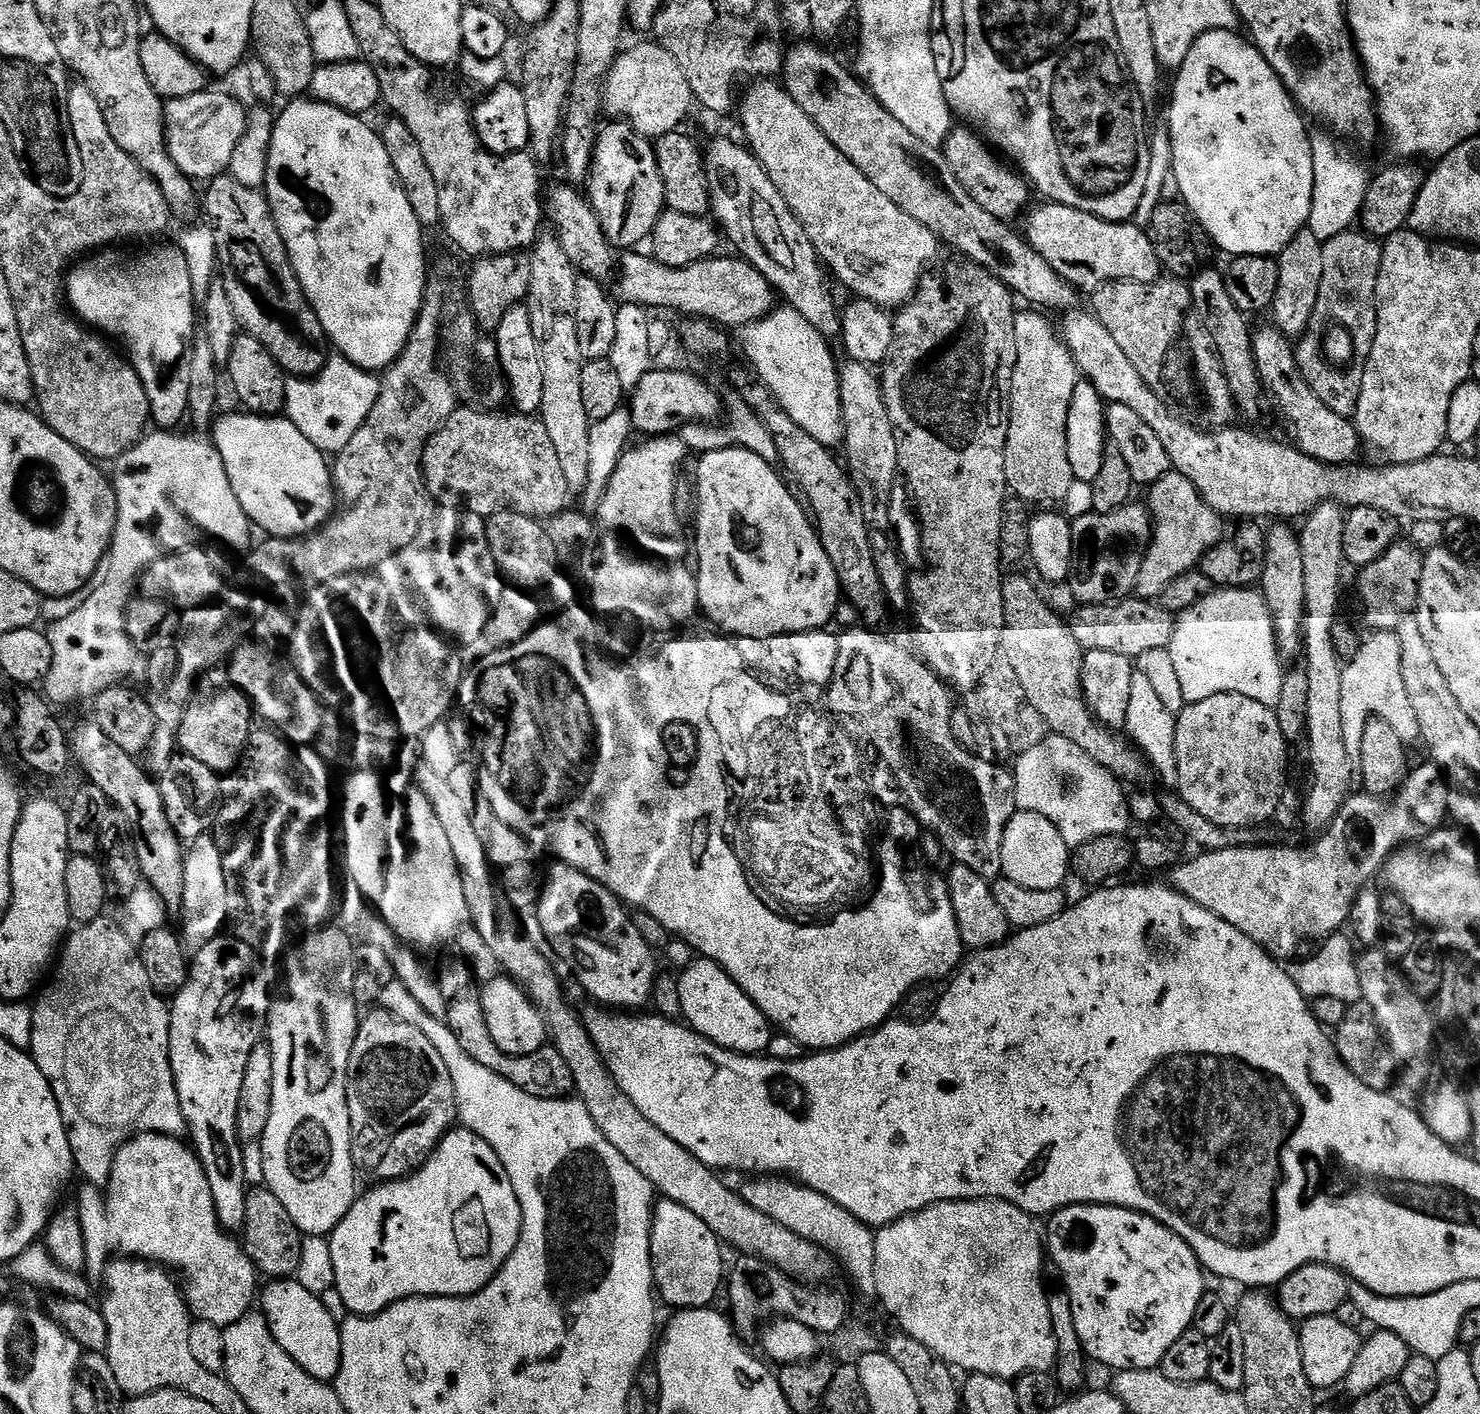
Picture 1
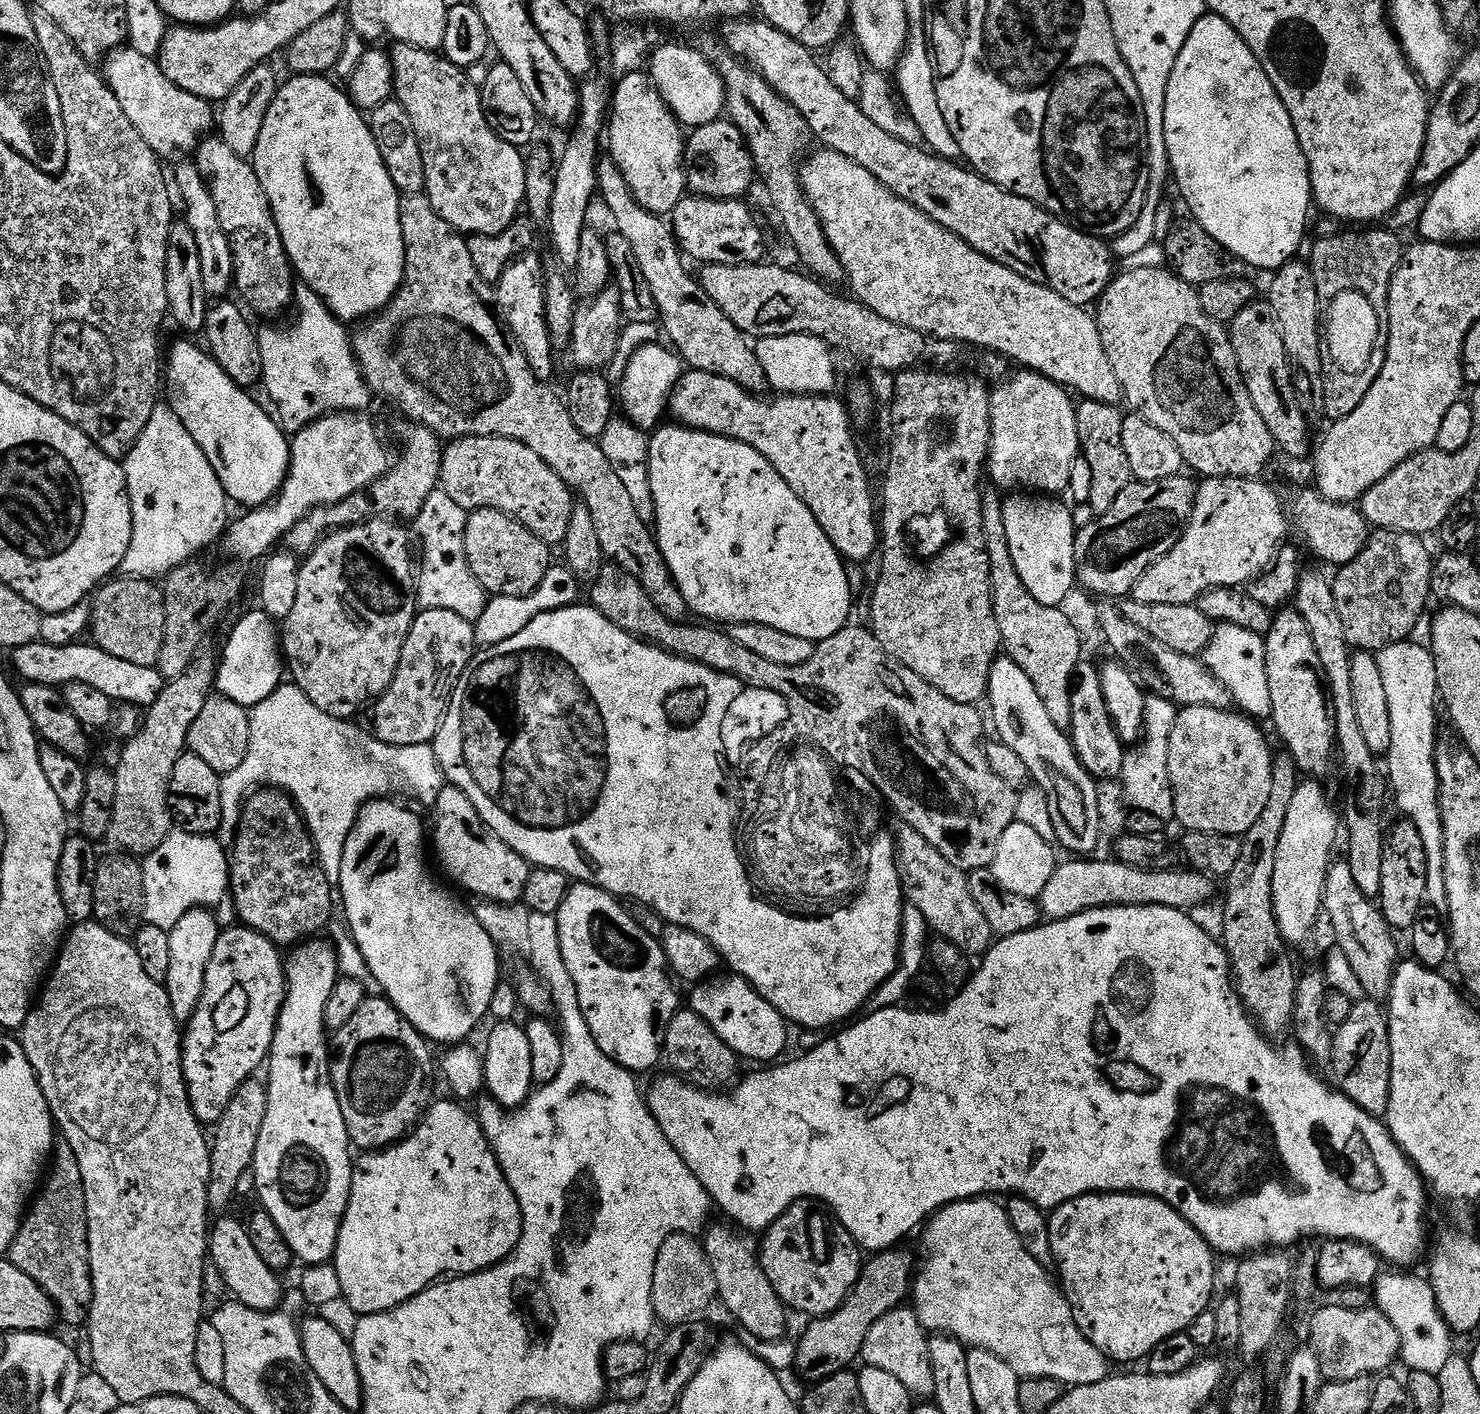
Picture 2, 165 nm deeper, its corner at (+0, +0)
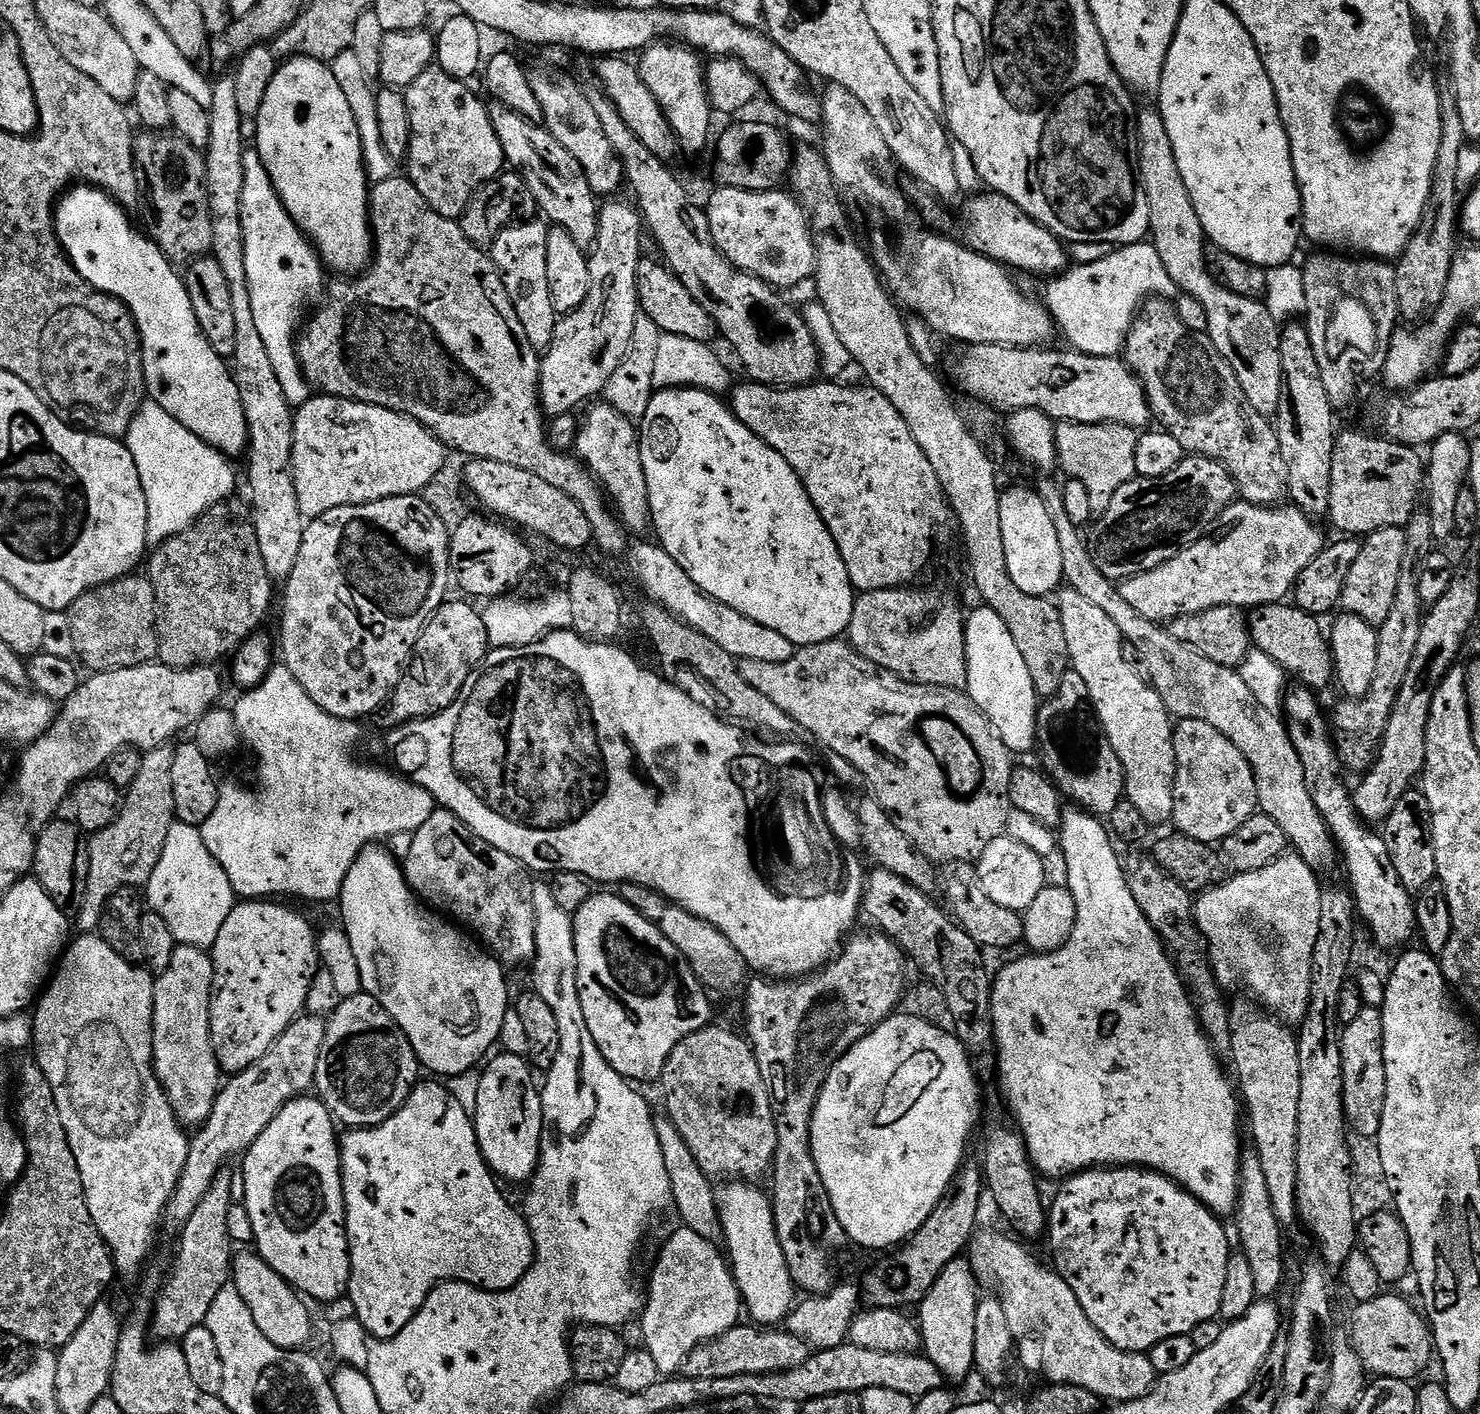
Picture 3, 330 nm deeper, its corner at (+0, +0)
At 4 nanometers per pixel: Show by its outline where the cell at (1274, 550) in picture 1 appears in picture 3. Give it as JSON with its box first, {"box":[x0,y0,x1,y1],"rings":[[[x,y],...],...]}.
{"box":[1282,686,1418,949],"rings":[[[1295,686],[1296,688],[1289,687],[1287,689],[1286,695],[1284,697],[1284,702],[1282,705],[1282,716],[1283,719],[1286,721],[1286,727],[1288,730],[1288,737],[1292,739],[1292,745],[1294,746],[1294,750],[1298,754],[1298,758],[1300,759],[1300,762],[1302,764],[1302,770],[1304,771],[1304,781],[1306,782],[1306,786],[1310,790],[1310,794],[1312,795],[1312,801],[1314,802],[1314,806],[1318,810],[1318,814],[1320,817],[1324,819],[1326,822],[1326,826],[1328,827],[1328,833],[1331,834],[1333,840],[1336,842],[1336,846],[1339,852],[1339,855],[1342,857],[1342,868],[1344,864],[1344,868],[1346,871],[1348,871],[1348,884],[1347,887],[1350,889],[1352,894],[1352,899],[1356,902],[1356,910],[1359,916],[1359,919],[1361,921],[1364,920],[1366,923],[1368,923],[1368,928],[1370,931],[1372,931],[1372,936],[1374,939],[1377,940],[1378,943],[1381,944],[1384,948],[1396,948],[1399,949],[1401,946],[1399,944],[1404,944],[1407,942],[1408,939],[1411,938],[1411,936],[1415,937],[1417,935],[1418,929],[1416,927],[1416,906],[1414,903],[1414,896],[1413,893],[1410,893],[1406,890],[1406,886],[1402,886],[1402,878],[1398,878],[1397,872],[1394,871],[1394,866],[1390,862],[1390,854],[1386,854],[1386,842],[1384,841],[1383,835],[1377,834],[1376,836],[1371,827],[1365,821],[1360,819],[1360,815],[1356,813],[1356,807],[1352,805],[1352,792],[1350,791],[1350,788],[1347,788],[1346,785],[1344,785],[1344,780],[1342,777],[1340,777],[1340,772],[1342,773],[1342,765],[1338,759],[1338,753],[1336,750],[1336,746],[1334,743],[1334,737],[1330,731],[1330,724],[1329,721],[1326,719],[1326,712],[1324,716],[1324,712],[1322,709],[1320,709],[1320,704],[1318,701],[1316,701],[1317,693],[1313,691],[1311,688],[1306,688],[1303,686]]]}

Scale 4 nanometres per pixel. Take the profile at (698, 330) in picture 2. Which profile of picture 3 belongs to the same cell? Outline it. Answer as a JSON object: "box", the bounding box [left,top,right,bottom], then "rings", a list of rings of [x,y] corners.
{"box":[530,72,625,198],"rings":[[[556,72],[553,76],[530,75],[530,86],[534,86],[534,94],[538,97],[538,102],[542,105],[544,115],[543,127],[548,129],[548,133],[582,166],[590,186],[596,191],[597,197],[608,198],[625,183],[624,163],[618,158],[614,146],[610,146],[606,134],[602,134],[602,122],[598,122],[598,114],[594,114],[594,106],[590,106],[590,98],[587,91],[582,87],[576,88],[576,84],[568,76]]]}

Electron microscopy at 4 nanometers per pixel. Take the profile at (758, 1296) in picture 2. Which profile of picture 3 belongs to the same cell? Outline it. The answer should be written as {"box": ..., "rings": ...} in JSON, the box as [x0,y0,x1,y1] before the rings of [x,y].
{"box":[656,1114,724,1242],"rings":[[[666,1114],[656,1116],[658,1142],[662,1145],[662,1159],[666,1162],[666,1174],[670,1174],[670,1190],[674,1212],[680,1215],[679,1223],[685,1228],[694,1230],[694,1234],[702,1234],[702,1238],[713,1242],[723,1241],[724,1231],[720,1221],[720,1207],[716,1205],[717,1189],[713,1181],[698,1166],[694,1154],[690,1154],[690,1146],[686,1146],[686,1138],[678,1134],[678,1126]]]}

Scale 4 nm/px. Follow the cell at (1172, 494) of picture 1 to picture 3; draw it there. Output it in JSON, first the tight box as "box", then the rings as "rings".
{"box":[1119,502,1326,622],"rings":[[[1237,502],[1230,505],[1229,508],[1225,508],[1224,515],[1222,517],[1222,525],[1224,529],[1221,530],[1217,536],[1211,536],[1211,534],[1205,535],[1198,541],[1197,544],[1191,544],[1188,548],[1183,548],[1181,552],[1174,558],[1170,558],[1164,564],[1159,564],[1157,568],[1151,568],[1146,570],[1142,574],[1137,576],[1131,576],[1129,580],[1123,581],[1119,585],[1122,598],[1126,598],[1126,602],[1130,602],[1130,606],[1134,606],[1134,610],[1138,610],[1138,614],[1142,614],[1142,618],[1147,620],[1155,620],[1157,622],[1171,622],[1177,620],[1180,616],[1189,616],[1190,614],[1198,614],[1202,610],[1210,610],[1211,608],[1217,608],[1218,606],[1230,606],[1232,608],[1239,608],[1241,610],[1251,610],[1254,608],[1261,608],[1264,604],[1279,604],[1289,599],[1290,593],[1293,591],[1297,578],[1300,577],[1300,572],[1306,570],[1306,566],[1310,562],[1314,562],[1314,558],[1319,552],[1324,551],[1326,547],[1326,539],[1315,528],[1313,521],[1300,511],[1295,506],[1261,506],[1259,504],[1250,504],[1247,502]]]}

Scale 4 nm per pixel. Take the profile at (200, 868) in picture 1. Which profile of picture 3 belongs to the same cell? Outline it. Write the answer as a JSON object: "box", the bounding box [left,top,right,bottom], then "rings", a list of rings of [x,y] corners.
{"box":[152,945,222,1126],"rings":[[[179,945],[174,950],[174,958],[170,958],[170,966],[166,966],[166,970],[155,977],[155,982],[152,1062],[156,1066],[156,1076],[160,1079],[170,1106],[181,1124],[202,1126],[210,1118],[210,1110],[214,1110],[216,1095],[220,1093],[222,1087],[222,1079],[220,1080],[222,1069],[214,1054],[210,1030],[214,962],[205,949]]]}

